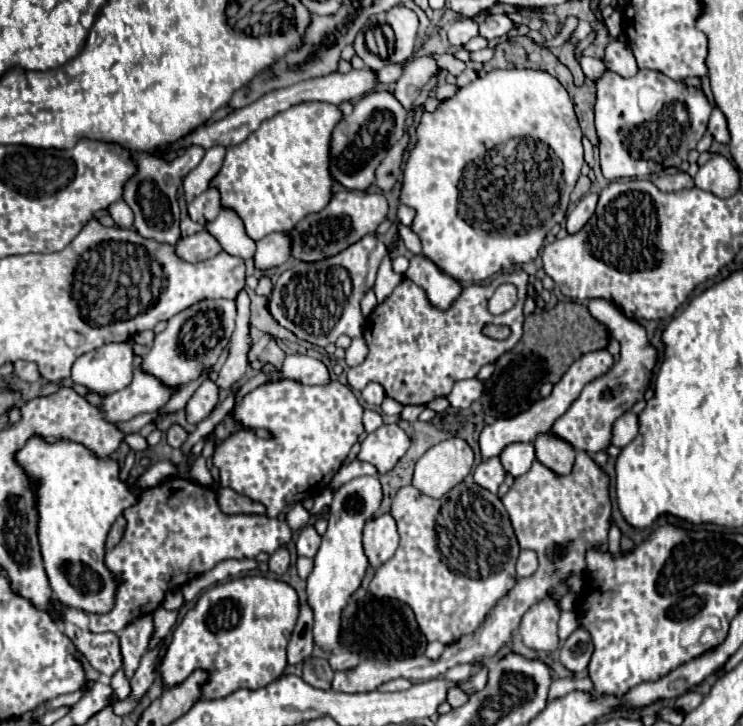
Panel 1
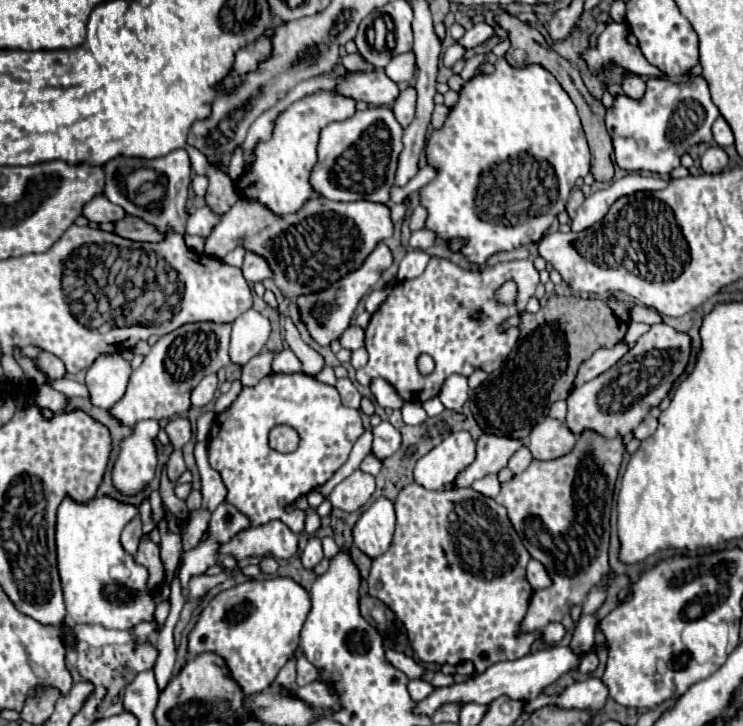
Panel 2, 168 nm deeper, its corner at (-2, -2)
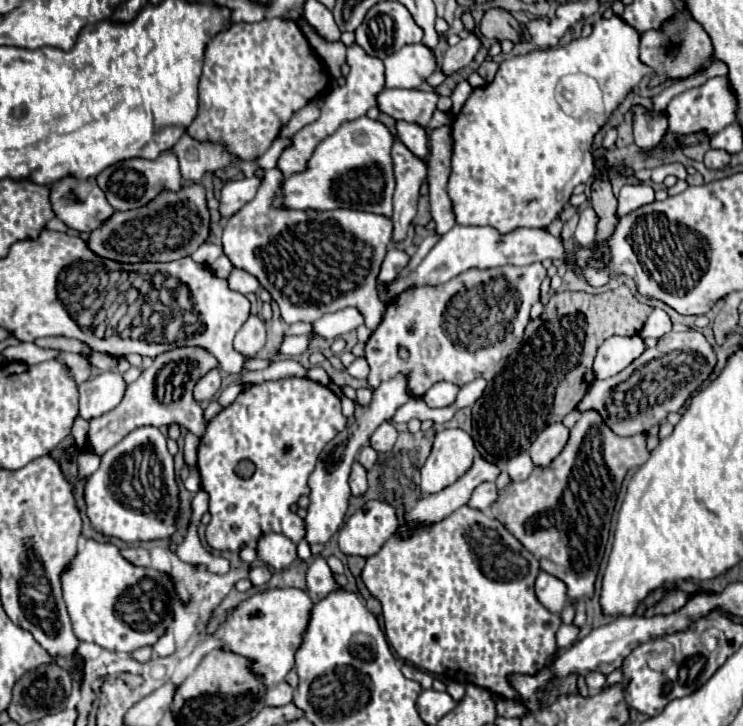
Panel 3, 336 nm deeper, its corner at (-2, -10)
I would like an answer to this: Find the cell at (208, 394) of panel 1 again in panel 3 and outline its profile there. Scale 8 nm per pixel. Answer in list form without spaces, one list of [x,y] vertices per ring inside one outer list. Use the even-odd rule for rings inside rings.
[[[211,370],[209,374],[205,374],[205,378],[201,378],[193,390],[195,394],[195,400],[197,402],[205,402],[205,400],[211,400],[217,396],[221,388],[221,376],[219,376],[219,370]]]

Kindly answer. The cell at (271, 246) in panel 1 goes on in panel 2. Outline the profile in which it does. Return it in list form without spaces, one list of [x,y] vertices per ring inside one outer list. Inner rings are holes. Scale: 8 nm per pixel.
[[[253,252],[245,254],[245,262],[241,266],[241,272],[243,272],[247,282],[261,282],[265,278],[273,278],[273,272],[269,270],[269,264]]]

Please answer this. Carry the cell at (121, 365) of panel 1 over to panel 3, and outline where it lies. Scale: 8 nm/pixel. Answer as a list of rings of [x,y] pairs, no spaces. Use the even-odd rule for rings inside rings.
[[[103,372],[93,380],[79,384],[79,394],[81,394],[79,414],[85,420],[107,414],[121,402],[125,394],[125,386],[127,384],[119,372]]]

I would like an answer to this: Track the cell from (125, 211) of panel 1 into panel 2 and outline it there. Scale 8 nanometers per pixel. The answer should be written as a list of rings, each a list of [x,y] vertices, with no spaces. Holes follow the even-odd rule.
[[[99,194],[97,198],[89,200],[85,206],[83,206],[83,216],[91,222],[117,222],[125,216],[125,210],[121,210],[121,206],[115,206],[111,204],[103,194]]]

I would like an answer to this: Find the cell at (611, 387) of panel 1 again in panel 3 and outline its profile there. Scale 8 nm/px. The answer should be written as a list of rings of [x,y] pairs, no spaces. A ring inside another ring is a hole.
[[[669,332],[657,340],[657,346],[647,348],[617,376],[595,380],[577,404],[577,410],[599,412],[603,422],[621,438],[647,432],[665,420],[669,412],[677,412],[685,404],[711,374],[715,362],[715,354],[701,332]]]

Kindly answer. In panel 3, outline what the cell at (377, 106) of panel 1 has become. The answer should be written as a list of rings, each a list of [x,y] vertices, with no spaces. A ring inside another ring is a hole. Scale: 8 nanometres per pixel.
[[[361,116],[357,122],[347,122],[317,144],[313,158],[309,160],[309,170],[293,174],[293,178],[285,182],[283,202],[293,210],[351,208],[391,216],[391,198],[395,190],[391,158],[393,142],[395,136],[379,120]]]

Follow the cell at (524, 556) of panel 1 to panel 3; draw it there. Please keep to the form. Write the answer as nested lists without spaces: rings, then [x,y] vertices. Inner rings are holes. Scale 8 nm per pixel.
[[[539,572],[535,580],[535,594],[539,602],[549,610],[549,612],[561,612],[563,606],[567,604],[567,594],[565,594],[565,584],[559,578],[553,578],[547,572]]]

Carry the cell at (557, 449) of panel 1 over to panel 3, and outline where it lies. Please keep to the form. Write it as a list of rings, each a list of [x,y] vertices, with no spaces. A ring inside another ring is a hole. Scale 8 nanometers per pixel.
[[[563,424],[547,426],[529,448],[529,456],[535,466],[549,466],[565,448],[569,440],[569,430]]]

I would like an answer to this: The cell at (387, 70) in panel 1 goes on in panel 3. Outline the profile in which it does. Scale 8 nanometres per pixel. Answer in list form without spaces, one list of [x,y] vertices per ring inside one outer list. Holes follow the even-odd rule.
[[[423,44],[403,46],[383,62],[387,88],[417,88],[435,70],[435,56]]]

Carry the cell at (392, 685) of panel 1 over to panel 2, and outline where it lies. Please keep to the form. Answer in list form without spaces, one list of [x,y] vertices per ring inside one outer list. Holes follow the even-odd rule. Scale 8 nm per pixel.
[[[411,680],[409,682],[409,694],[415,702],[423,702],[433,690],[435,690],[435,686],[431,682],[425,682],[425,680]]]

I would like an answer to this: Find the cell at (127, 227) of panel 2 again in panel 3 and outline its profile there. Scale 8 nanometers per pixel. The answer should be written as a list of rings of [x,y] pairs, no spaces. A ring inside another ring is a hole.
[[[201,184],[181,188],[177,194],[161,194],[157,202],[129,212],[115,212],[105,226],[91,232],[89,248],[103,258],[119,262],[171,262],[193,254],[209,236],[209,210]]]

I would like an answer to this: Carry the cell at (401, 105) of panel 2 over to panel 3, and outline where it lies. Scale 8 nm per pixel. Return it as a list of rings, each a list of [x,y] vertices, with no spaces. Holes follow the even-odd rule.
[[[397,120],[397,140],[401,140],[413,154],[425,158],[427,154],[427,134],[425,128],[415,122]]]

